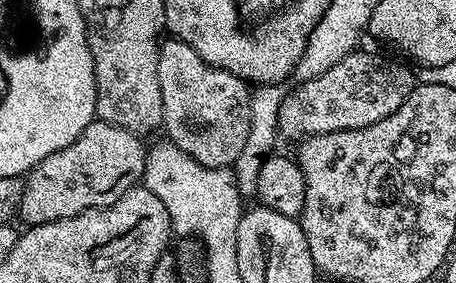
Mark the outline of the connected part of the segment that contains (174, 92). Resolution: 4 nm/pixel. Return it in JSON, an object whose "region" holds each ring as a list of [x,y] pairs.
{"region":[[[168,37],[161,42],[158,53],[158,85],[162,88],[162,131],[168,134],[165,136],[170,142],[202,165],[231,168],[238,153],[242,153],[242,145],[246,145],[246,133],[250,133],[252,91],[249,84],[234,73],[202,61],[181,39]]]}

